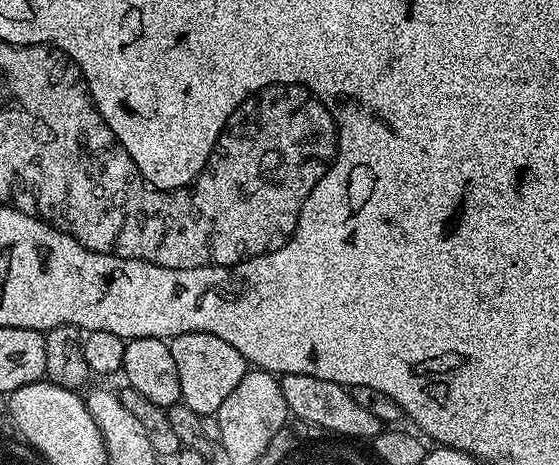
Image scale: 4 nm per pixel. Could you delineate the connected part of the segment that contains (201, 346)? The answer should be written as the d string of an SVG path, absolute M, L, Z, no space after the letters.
M189 332L173 337L169 341L172 362L176 364L176 378L180 380L181 403L188 405L198 416L217 414L224 398L240 386L240 378L248 371L246 359L240 350L228 346L224 338L216 338L216 334Z

